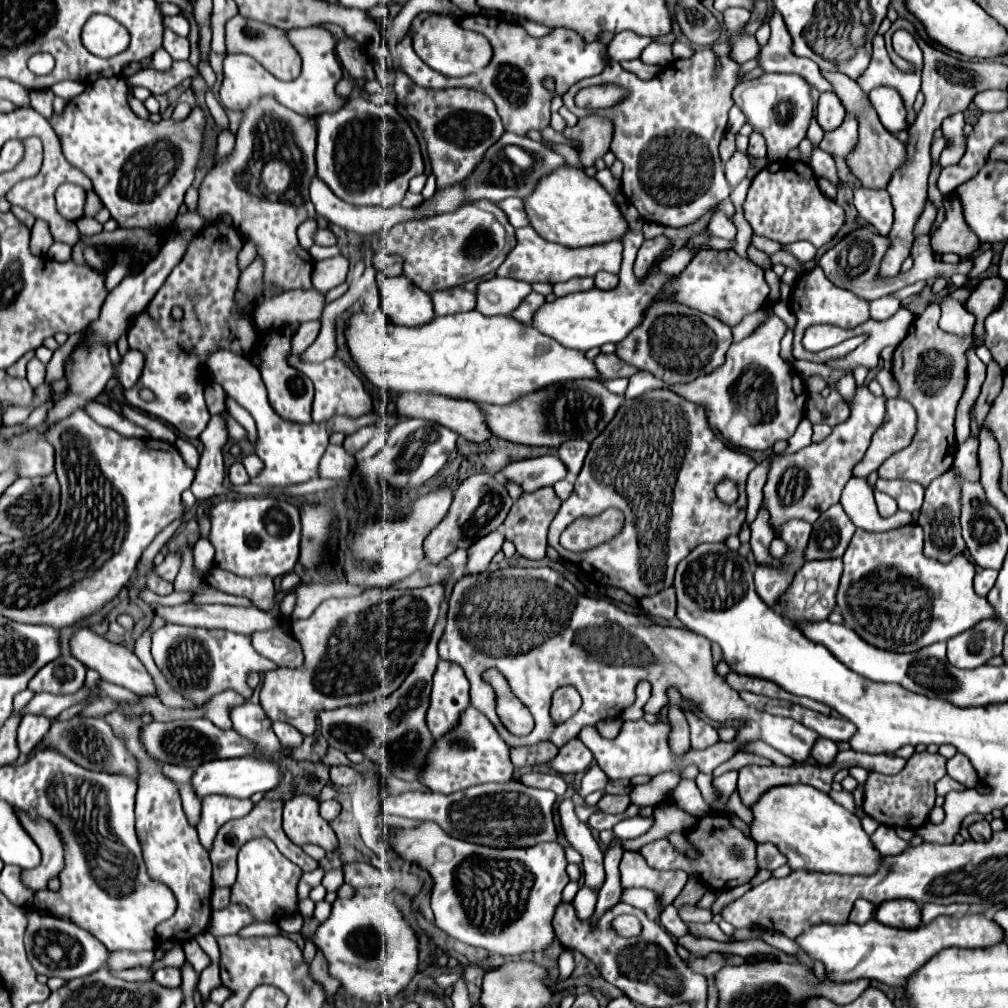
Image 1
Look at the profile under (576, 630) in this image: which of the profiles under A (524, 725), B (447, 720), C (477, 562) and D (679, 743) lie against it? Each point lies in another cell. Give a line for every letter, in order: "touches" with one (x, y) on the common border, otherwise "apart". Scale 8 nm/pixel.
A: touches (514, 695)
B: touches (465, 676)
C: touches (476, 573)
D: touches (678, 691)

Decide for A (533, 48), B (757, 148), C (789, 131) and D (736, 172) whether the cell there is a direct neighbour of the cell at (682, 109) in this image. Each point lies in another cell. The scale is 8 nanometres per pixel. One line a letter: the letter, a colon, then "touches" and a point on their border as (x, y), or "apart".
A: touches (584, 78)
B: apart
C: touches (742, 82)
D: touches (725, 176)

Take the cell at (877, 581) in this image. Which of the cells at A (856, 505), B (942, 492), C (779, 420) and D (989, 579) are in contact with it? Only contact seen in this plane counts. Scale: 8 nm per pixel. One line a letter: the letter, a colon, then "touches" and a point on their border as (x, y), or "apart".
A: touches (886, 530)
B: touches (927, 555)
C: apart
D: touches (973, 585)

